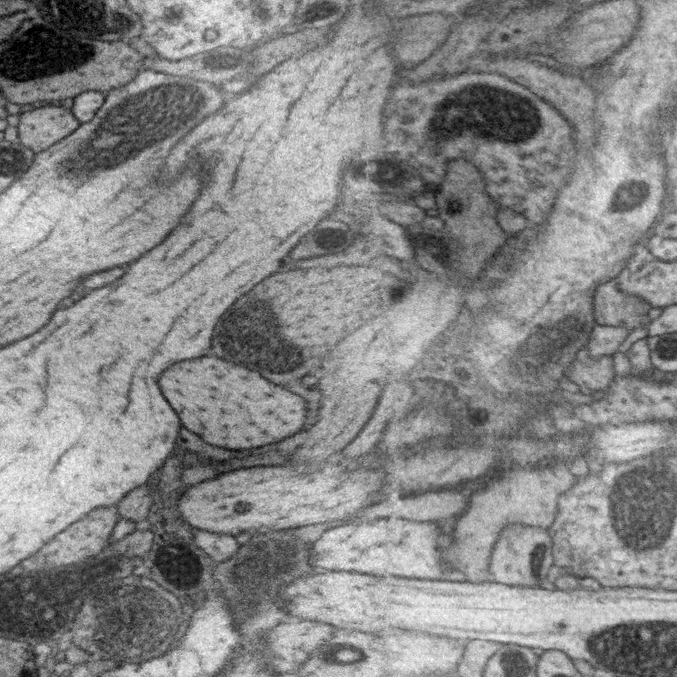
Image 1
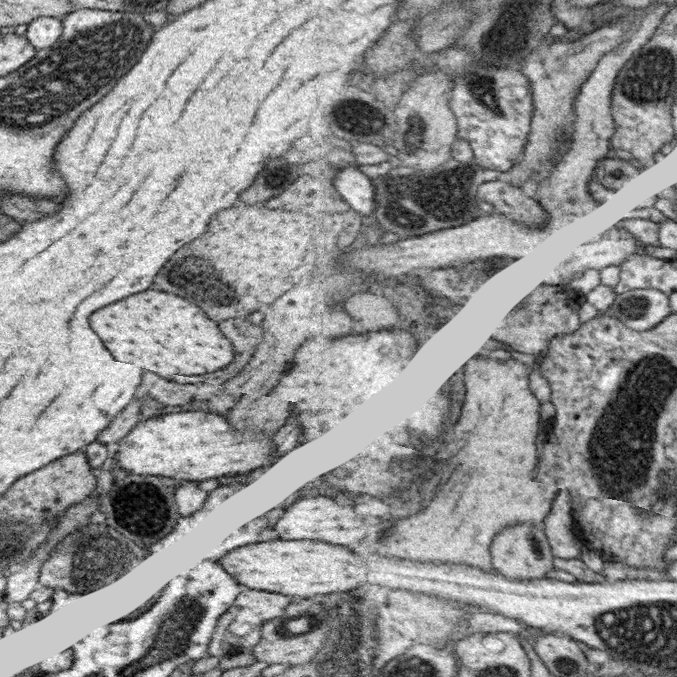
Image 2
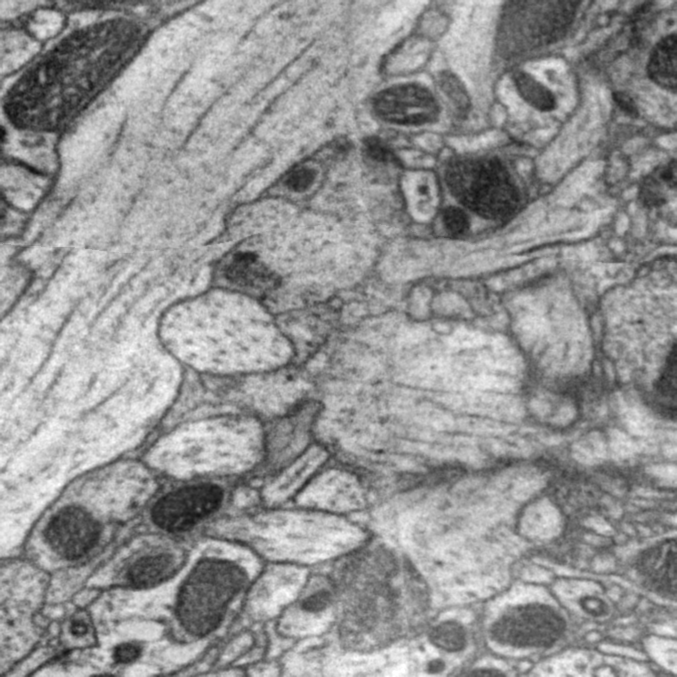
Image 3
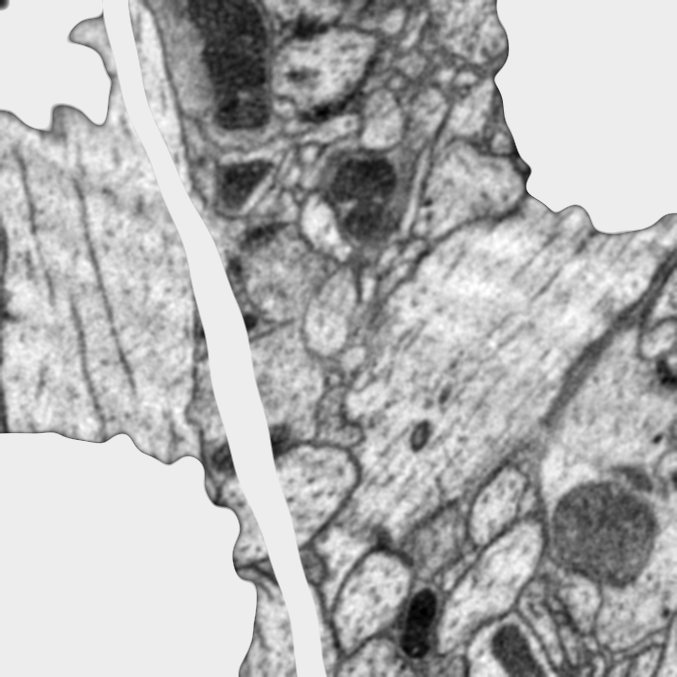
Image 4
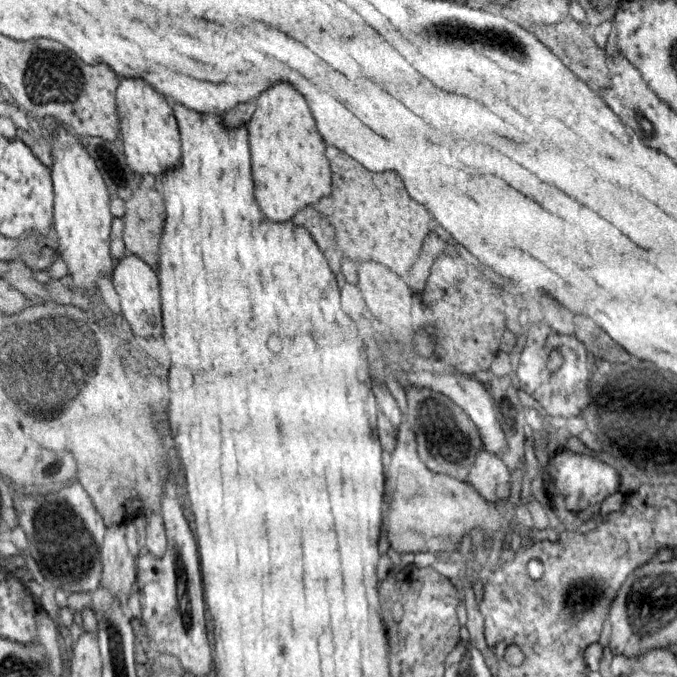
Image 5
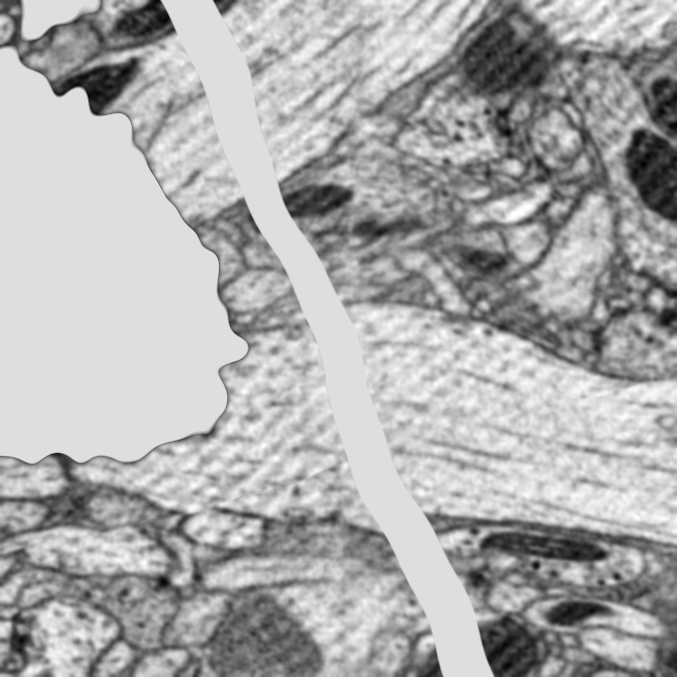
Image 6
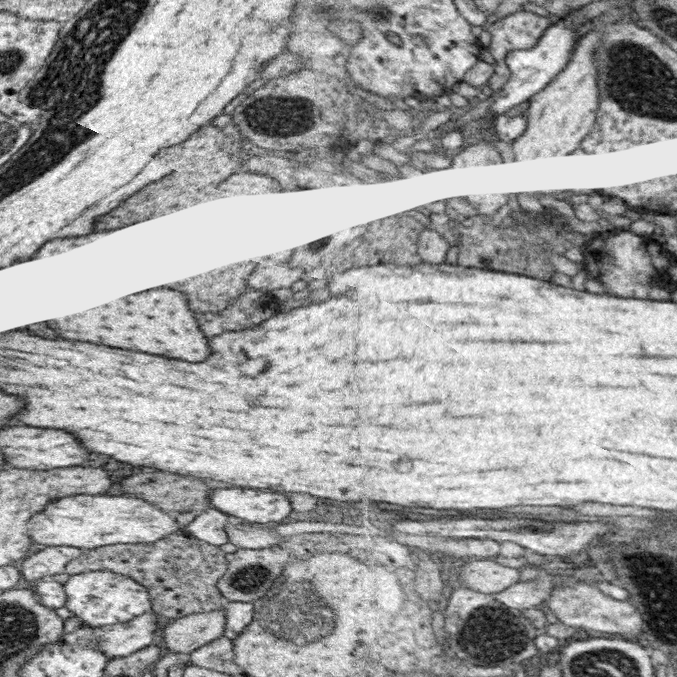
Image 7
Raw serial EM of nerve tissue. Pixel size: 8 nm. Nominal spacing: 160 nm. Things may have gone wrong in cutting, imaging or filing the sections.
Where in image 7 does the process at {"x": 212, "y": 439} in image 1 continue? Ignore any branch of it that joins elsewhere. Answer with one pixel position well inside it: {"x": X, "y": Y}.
{"x": 157, "y": 323}

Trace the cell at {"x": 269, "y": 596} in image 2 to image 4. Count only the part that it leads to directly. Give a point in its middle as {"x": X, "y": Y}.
{"x": 531, "y": 604}

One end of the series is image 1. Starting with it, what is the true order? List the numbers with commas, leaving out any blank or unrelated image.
1, 2, 3, 4, 5, 6, 7

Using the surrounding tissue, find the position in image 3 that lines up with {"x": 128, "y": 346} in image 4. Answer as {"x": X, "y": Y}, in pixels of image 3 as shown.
{"x": 236, "y": 126}

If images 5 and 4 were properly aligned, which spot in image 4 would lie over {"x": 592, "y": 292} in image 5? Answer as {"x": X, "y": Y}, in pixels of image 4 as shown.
{"x": 149, "y": 196}

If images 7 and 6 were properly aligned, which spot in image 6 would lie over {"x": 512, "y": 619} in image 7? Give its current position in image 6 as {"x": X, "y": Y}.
{"x": 523, "y": 639}

